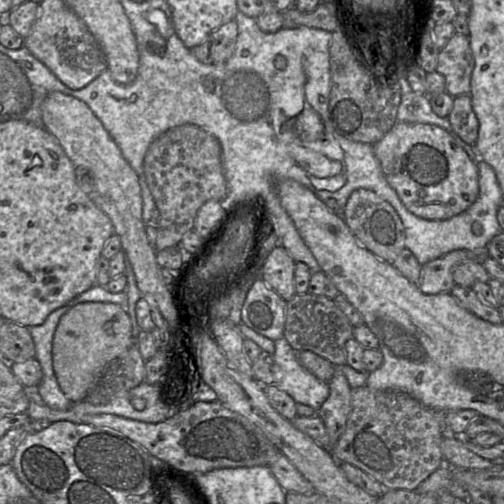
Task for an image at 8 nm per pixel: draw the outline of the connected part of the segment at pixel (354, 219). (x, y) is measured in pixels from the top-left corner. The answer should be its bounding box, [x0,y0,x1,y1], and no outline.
[343,188,406,264]

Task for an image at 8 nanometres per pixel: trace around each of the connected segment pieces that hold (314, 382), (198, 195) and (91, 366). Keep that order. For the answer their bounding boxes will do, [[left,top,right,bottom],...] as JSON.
[[272,337,329,411],[144,124,227,251],[52,302,132,403]]

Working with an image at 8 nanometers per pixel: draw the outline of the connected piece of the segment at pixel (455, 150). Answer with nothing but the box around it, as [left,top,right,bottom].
[372,122,478,219]

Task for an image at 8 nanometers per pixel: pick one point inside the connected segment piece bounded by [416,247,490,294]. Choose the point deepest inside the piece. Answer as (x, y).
(436, 276)

